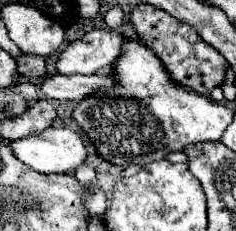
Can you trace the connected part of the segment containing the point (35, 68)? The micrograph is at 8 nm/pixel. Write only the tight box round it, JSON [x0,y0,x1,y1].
[16,54,46,78]

